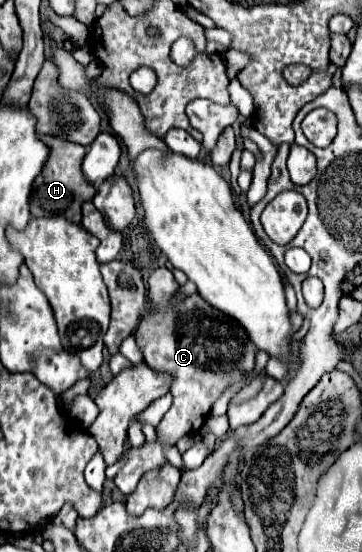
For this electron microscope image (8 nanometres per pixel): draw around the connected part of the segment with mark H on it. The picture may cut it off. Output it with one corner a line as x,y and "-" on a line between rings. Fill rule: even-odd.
43,137
47,147
51,149
49,161
45,163
41,175
33,183
31,193
31,215
33,217
45,217
45,215
63,215
65,219
79,223
81,221
81,205
85,201
91,201
97,193
95,185
89,183
81,171
81,163
85,157
85,147
77,143
69,143
65,139
57,137

